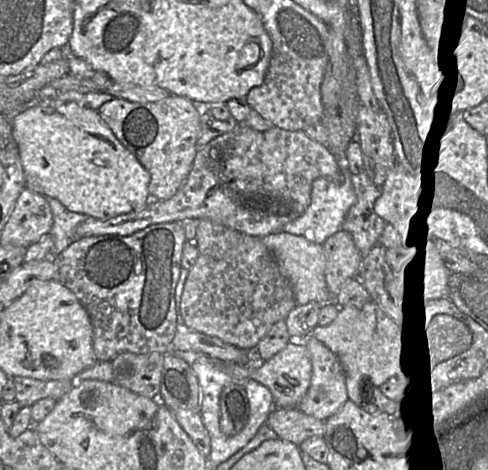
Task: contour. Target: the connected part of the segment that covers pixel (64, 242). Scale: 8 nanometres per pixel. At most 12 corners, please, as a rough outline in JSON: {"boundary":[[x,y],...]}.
{"boundary":[[46,199],[53,214],[49,233],[55,257],[75,241],[76,227],[88,216]]}

